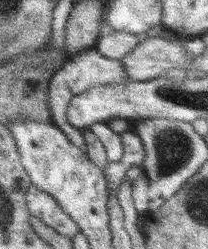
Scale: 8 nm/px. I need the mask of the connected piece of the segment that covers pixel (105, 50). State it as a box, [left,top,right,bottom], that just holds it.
[94,26,146,60]

